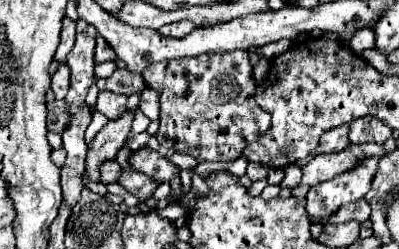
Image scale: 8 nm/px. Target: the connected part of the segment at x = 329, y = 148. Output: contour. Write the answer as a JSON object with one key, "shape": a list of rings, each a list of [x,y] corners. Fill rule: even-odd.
{"shape":[[[343,124],[339,128],[327,130],[327,134],[321,136],[321,144],[319,144],[317,149],[307,158],[296,161],[295,164],[299,167],[304,166],[312,157],[321,154],[321,152],[341,152],[343,148],[349,146],[349,136],[347,134],[349,134],[349,124]]]}

